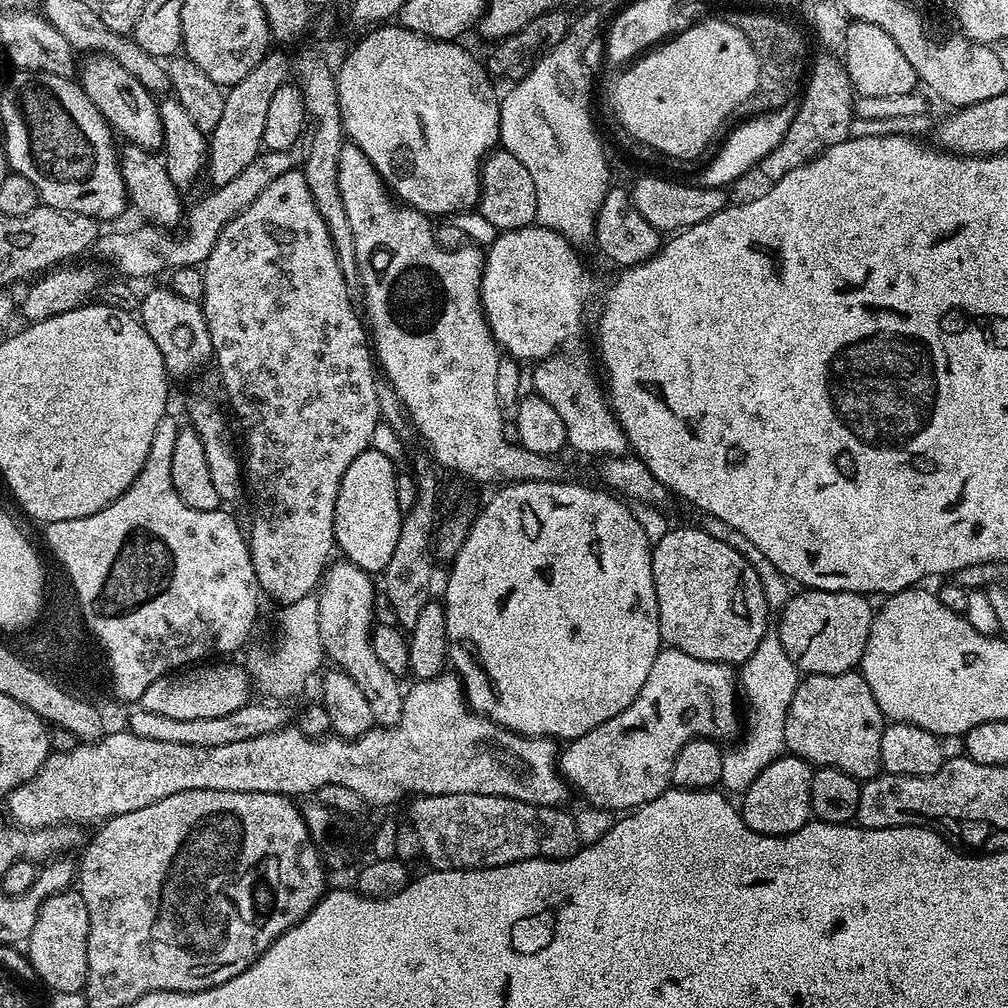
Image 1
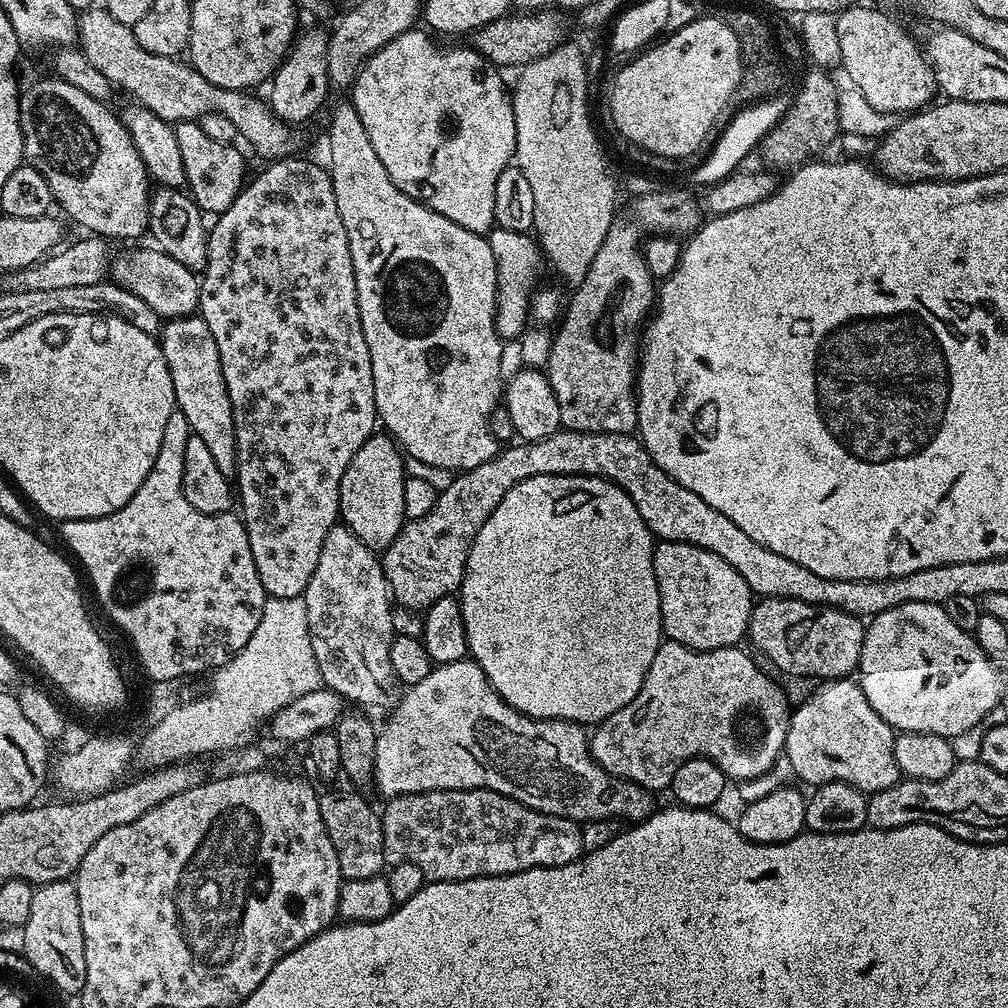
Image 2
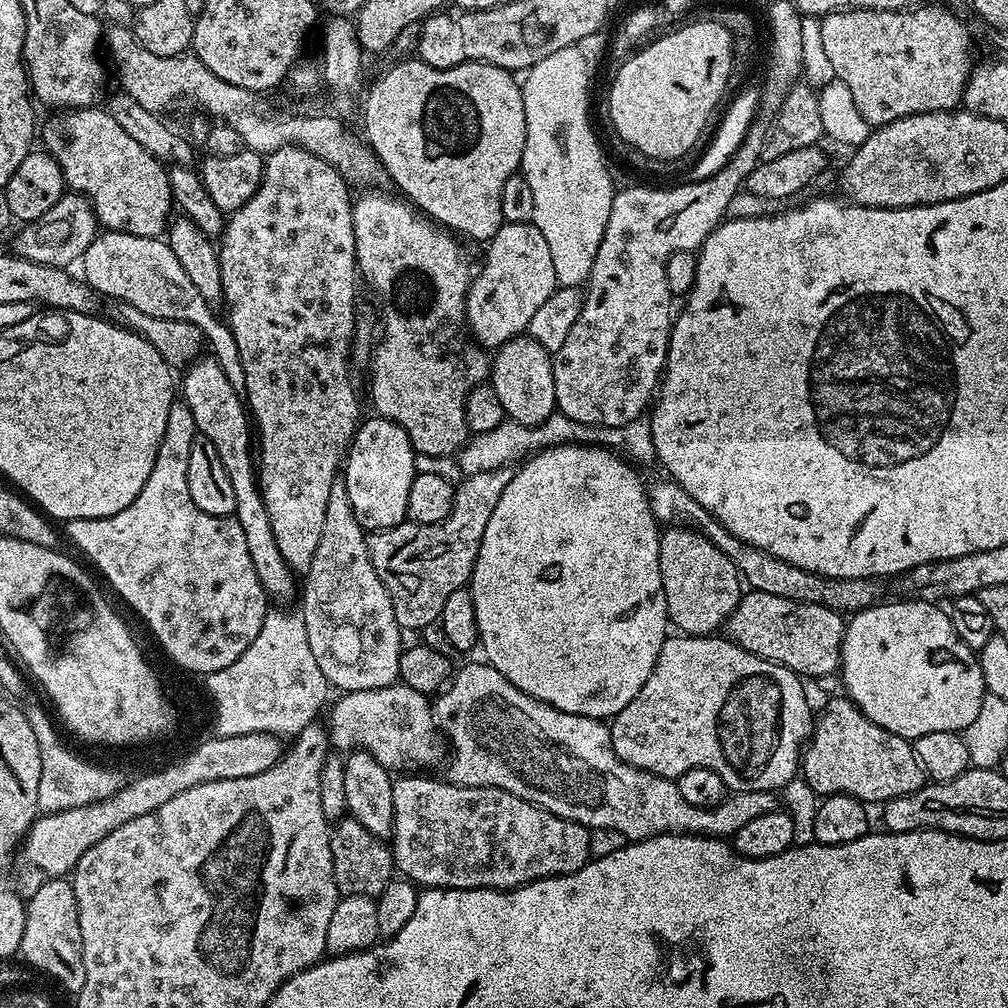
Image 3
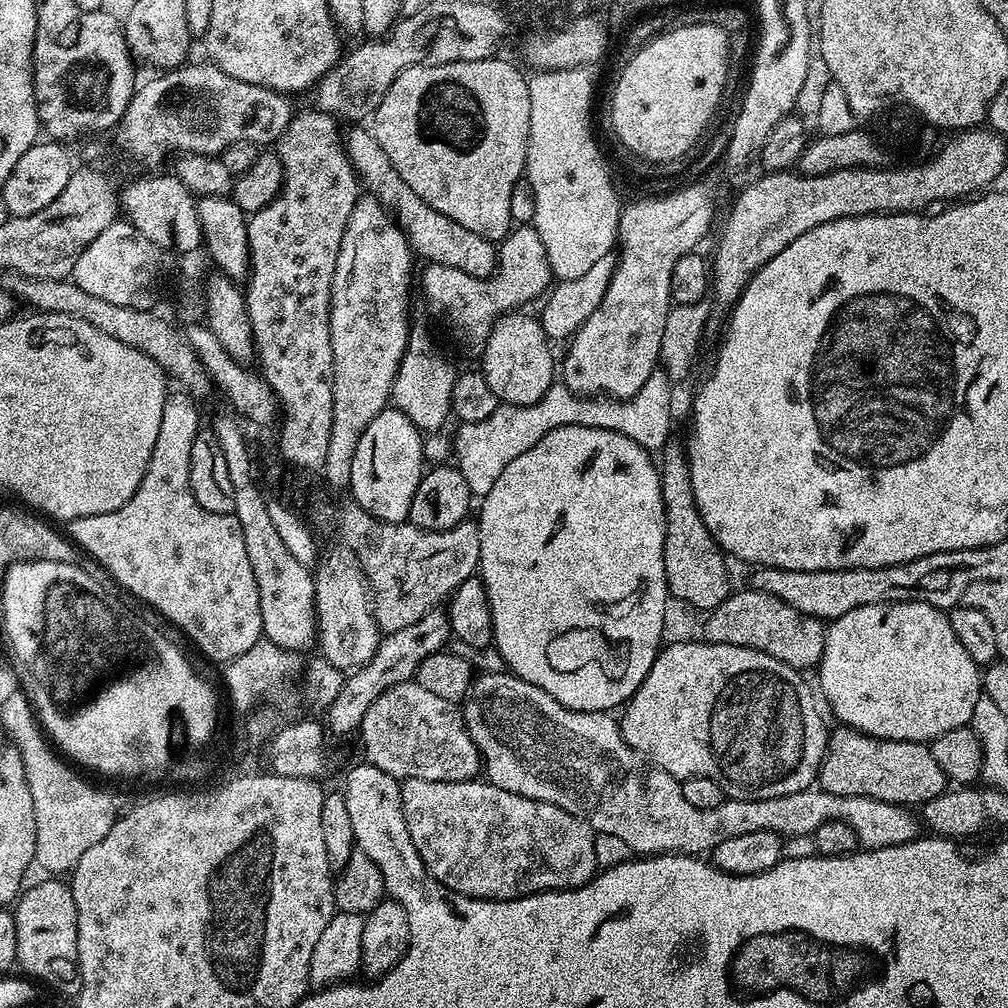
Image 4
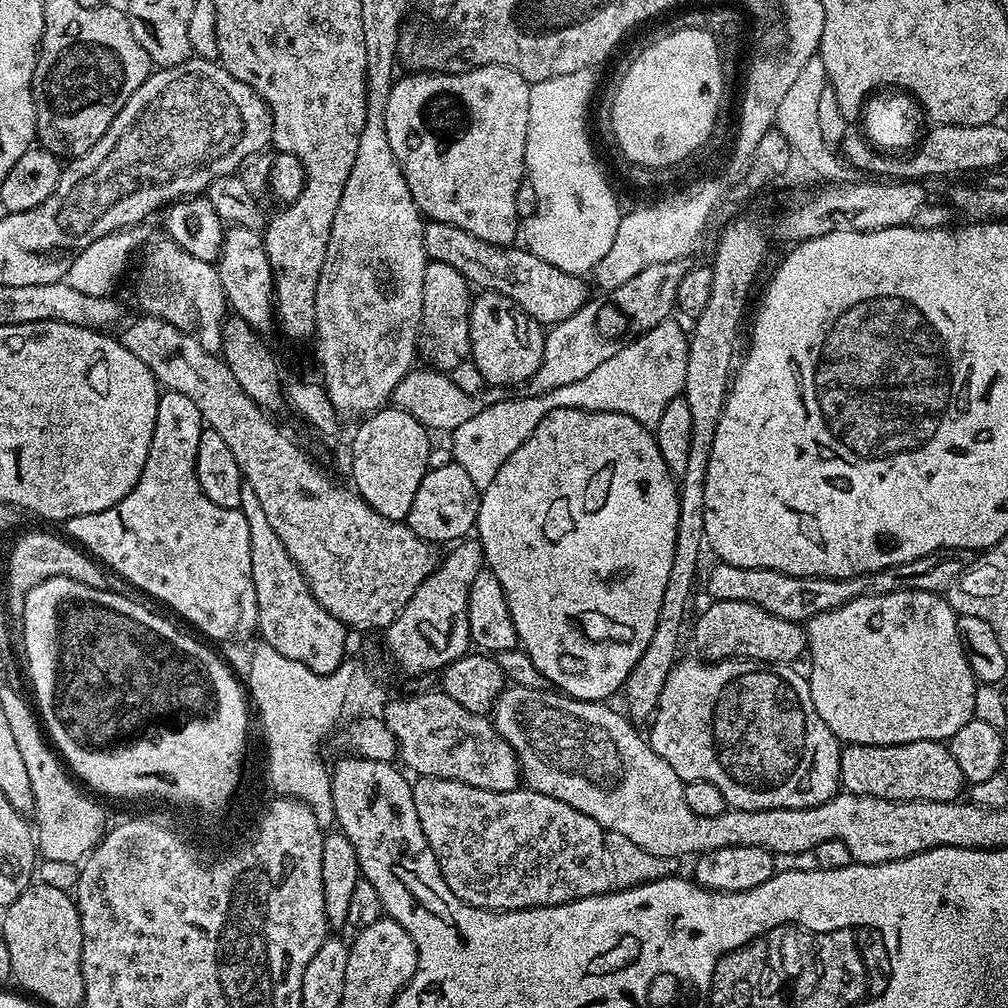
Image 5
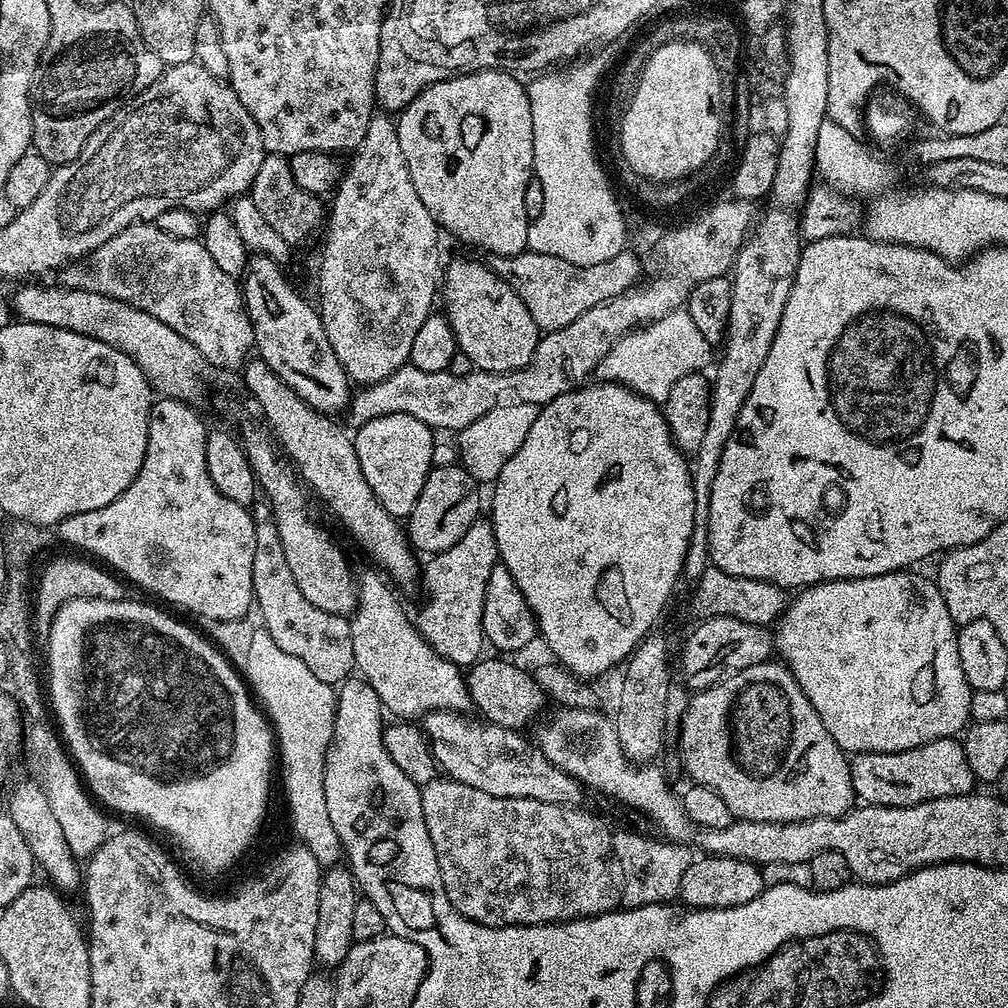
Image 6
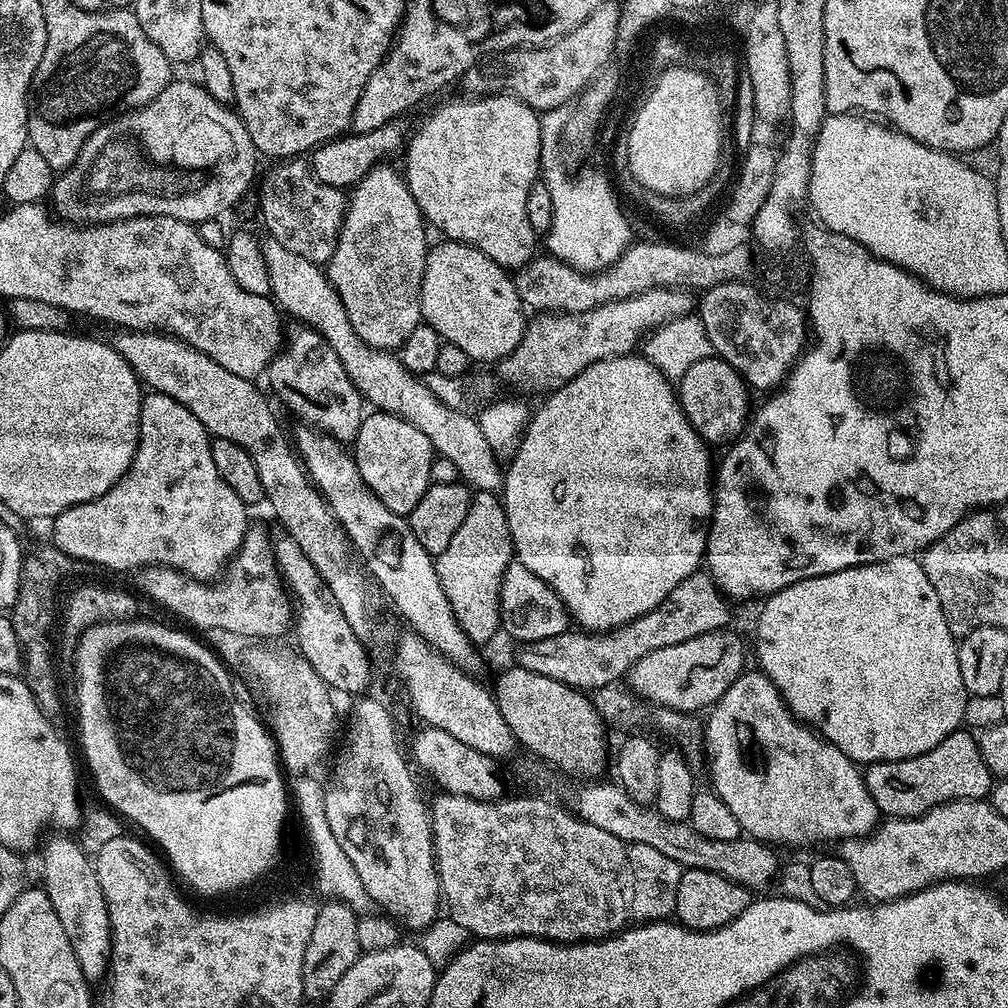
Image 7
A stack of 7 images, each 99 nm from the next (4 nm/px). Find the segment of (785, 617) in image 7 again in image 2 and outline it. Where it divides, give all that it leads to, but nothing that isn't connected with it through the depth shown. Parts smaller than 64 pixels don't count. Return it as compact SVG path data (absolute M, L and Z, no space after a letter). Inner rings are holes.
M906 602L902 606L894 606L882 614L871 617L870 623L864 629L864 641L862 642L862 654L858 665L858 683L866 694L870 706L878 710L878 714L897 733L901 732L921 732L922 734L938 734L939 736L953 737L962 734L962 730L970 730L976 724L984 724L988 715L993 710L1001 707L1000 699L1004 696L1004 680L1000 677L1001 669L993 664L992 660L978 646L975 635L964 632L946 614L944 607L930 602Z

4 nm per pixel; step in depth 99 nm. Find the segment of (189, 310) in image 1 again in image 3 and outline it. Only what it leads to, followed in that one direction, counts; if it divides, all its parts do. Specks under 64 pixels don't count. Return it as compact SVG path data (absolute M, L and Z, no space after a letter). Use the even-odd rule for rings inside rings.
M201 358L187 365L184 374L182 403L190 406L190 414L194 414L197 433L214 442L218 455L222 457L222 466L226 466L226 475L230 477L230 486L234 486L236 495L234 515L242 526L242 534L246 534L250 562L254 562L254 570L262 582L265 593L271 599L273 596L276 600L288 600L295 592L297 595L298 580L286 558L282 558L282 550L278 550L274 530L270 530L270 516L266 514L256 474L254 432L250 427L250 416L246 411L245 401L230 386L229 379L213 358Z

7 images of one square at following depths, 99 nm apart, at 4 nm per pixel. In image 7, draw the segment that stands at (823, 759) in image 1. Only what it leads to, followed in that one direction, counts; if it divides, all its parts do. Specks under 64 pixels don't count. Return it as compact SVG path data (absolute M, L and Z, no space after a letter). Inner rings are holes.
M968 730L951 732L934 750L905 760L880 760L863 769L866 790L888 818L921 816L952 800L983 800L991 793L994 778L982 762L977 737Z

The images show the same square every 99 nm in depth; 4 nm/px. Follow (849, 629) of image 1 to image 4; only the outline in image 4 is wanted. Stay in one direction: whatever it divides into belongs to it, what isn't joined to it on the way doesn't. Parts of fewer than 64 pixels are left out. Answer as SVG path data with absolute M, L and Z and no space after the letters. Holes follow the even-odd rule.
M751 586L745 588L745 592L733 591L717 608L707 613L703 639L710 644L746 646L750 650L770 654L770 658L778 658L786 666L797 670L815 669L819 665L824 649L825 621L814 618L810 614L801 614L798 610L794 610L794 606L786 606L782 598L774 598L774 594L760 592Z

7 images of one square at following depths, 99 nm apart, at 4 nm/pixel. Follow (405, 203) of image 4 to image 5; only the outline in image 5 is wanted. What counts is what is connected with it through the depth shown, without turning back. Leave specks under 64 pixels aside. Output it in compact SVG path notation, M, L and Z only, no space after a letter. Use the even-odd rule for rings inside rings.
M437 220L425 223L424 245L429 261L454 267L462 274L462 278L477 289L497 292L510 298L541 326L551 326L570 318L570 314L574 314L590 299L589 281L584 276L566 274L566 270L558 270L558 266L542 262L538 254L529 252L524 246L491 244L482 238L474 238L474 234L458 226L450 226L450 222Z

